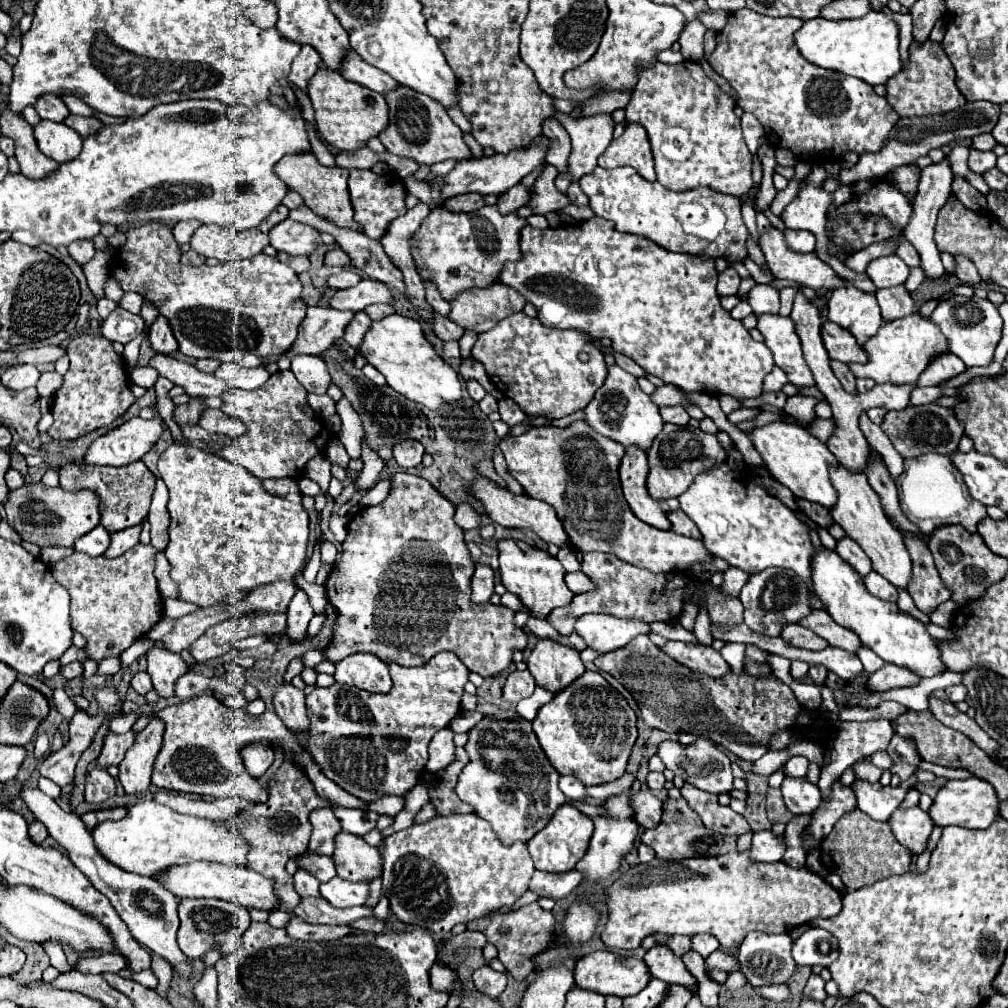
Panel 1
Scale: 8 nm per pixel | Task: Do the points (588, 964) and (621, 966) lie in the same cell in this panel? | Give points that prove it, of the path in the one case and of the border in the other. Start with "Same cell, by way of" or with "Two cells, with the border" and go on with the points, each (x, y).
Same cell, by way of (604, 969)

